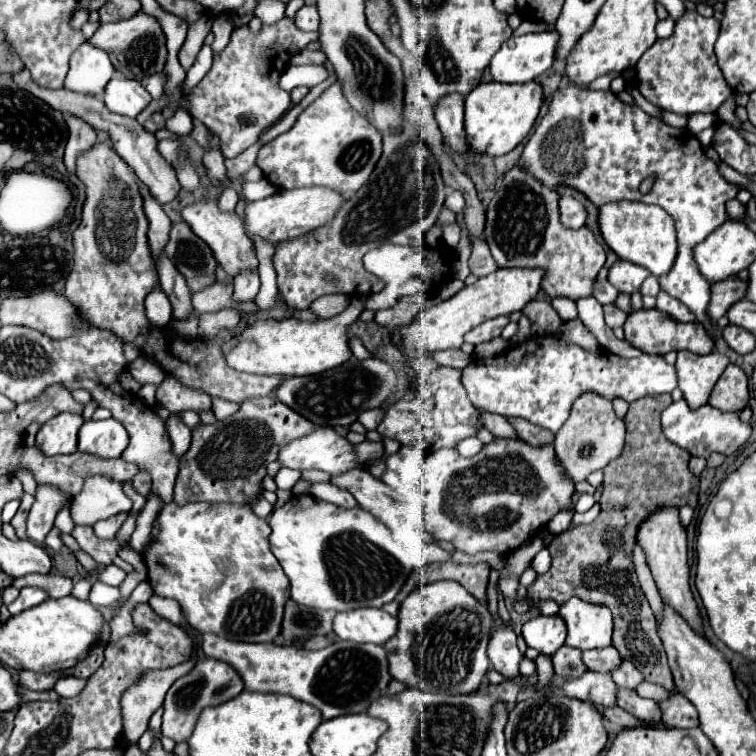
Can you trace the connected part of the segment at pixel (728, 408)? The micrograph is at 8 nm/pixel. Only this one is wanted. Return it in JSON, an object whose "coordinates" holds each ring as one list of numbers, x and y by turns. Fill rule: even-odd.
{"coordinates":[[729,364,721,374,719,382,715,384,709,404,723,412,741,412,747,406,747,400,749,400,747,374,739,366]]}

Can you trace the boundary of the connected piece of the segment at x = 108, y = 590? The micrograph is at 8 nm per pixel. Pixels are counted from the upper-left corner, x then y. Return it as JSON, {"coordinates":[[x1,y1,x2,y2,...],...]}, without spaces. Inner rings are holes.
{"coordinates":[[95,582,89,594,89,600,95,606,113,606,115,602,119,602,119,588,107,586,103,582]]}

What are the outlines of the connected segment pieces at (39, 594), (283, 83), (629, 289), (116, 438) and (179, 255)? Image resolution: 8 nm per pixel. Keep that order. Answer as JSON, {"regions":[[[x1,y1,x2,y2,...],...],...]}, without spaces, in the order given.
{"regions":[[[31,586,31,588,23,588,17,596,17,600,9,606,9,612,15,616,15,614,21,614,23,610,29,610,41,602,45,602,49,598,49,594,37,586]],[[289,66,283,76,279,78,279,88,285,92,291,92,297,86,317,86,323,80,327,80,327,70,325,66]],[[617,260,611,268,609,268,609,282,623,294,633,294,639,292,643,280,651,276,645,268,639,268,637,264,631,262,623,262]],[[113,418,97,422,89,420,79,430,79,452,87,452,99,458,119,458,127,444,127,430]],[[185,222,171,224,169,242,165,246,167,256,173,260,177,270,185,278,193,278,197,274,213,274,217,260,209,246,197,238]]]}

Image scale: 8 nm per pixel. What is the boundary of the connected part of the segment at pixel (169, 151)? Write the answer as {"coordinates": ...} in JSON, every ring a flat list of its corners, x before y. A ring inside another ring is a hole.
{"coordinates":[[161,140,159,142,159,152,163,154,165,160,175,160,177,156,177,148,179,148,179,142,177,140]]}

